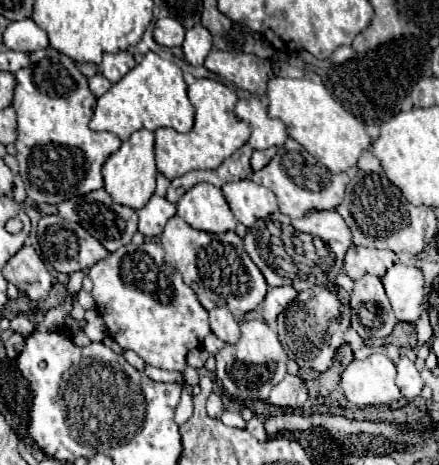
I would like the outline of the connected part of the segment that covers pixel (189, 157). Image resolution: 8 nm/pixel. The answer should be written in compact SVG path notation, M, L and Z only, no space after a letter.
M201 78L195 80L187 88L189 100L195 106L195 126L191 132L181 134L175 130L157 130L155 132L155 160L157 170L165 174L169 180L183 176L191 170L213 170L217 168L225 158L229 158L233 152L237 152L251 136L251 126L243 120L239 120L233 112L237 104L237 94L233 88L211 80Z

